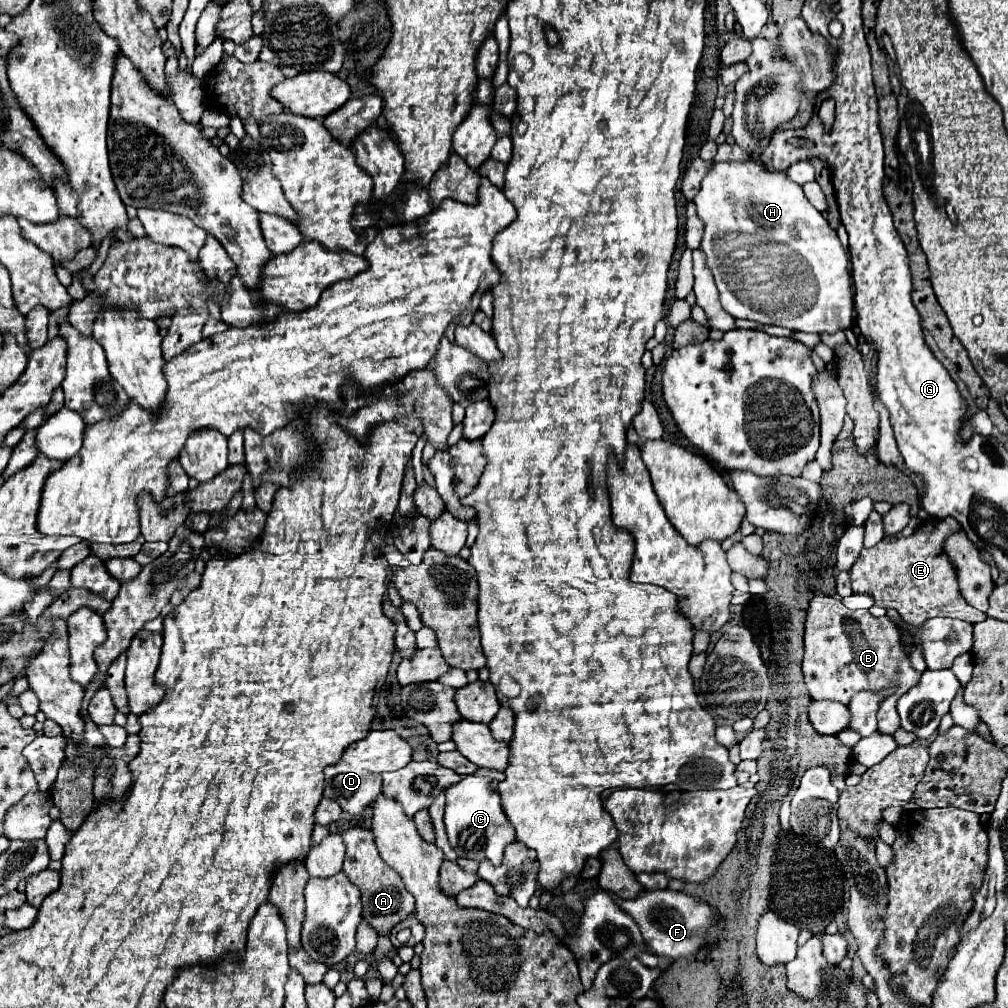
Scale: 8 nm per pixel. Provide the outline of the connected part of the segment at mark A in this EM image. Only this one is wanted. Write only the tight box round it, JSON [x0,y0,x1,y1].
[342,829,414,937]

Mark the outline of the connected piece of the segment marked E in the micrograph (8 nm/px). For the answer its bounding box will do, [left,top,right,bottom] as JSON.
[850,517,986,629]

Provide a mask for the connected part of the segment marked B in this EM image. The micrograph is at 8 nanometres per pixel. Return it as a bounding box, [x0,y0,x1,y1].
[802,597,920,735]

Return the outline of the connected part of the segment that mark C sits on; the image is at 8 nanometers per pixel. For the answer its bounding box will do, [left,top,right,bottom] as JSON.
[444,775,516,865]

